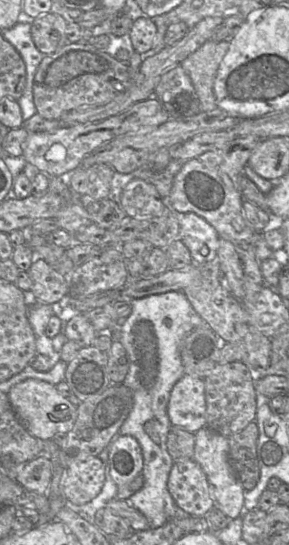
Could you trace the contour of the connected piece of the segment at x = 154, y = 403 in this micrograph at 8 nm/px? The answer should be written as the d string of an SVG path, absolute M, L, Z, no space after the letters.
M168 291L133 299L131 307L130 315L119 327L119 342L126 351L129 365L122 384L132 391L133 407L119 434L133 436L139 442L143 454L144 483L142 488L126 501L146 517L150 528L157 528L169 520L191 517L177 506L167 489L168 476L174 462L167 450L167 435L171 426L167 405L173 386L185 374L180 354L181 341L191 329L206 322L197 314L182 291Z

